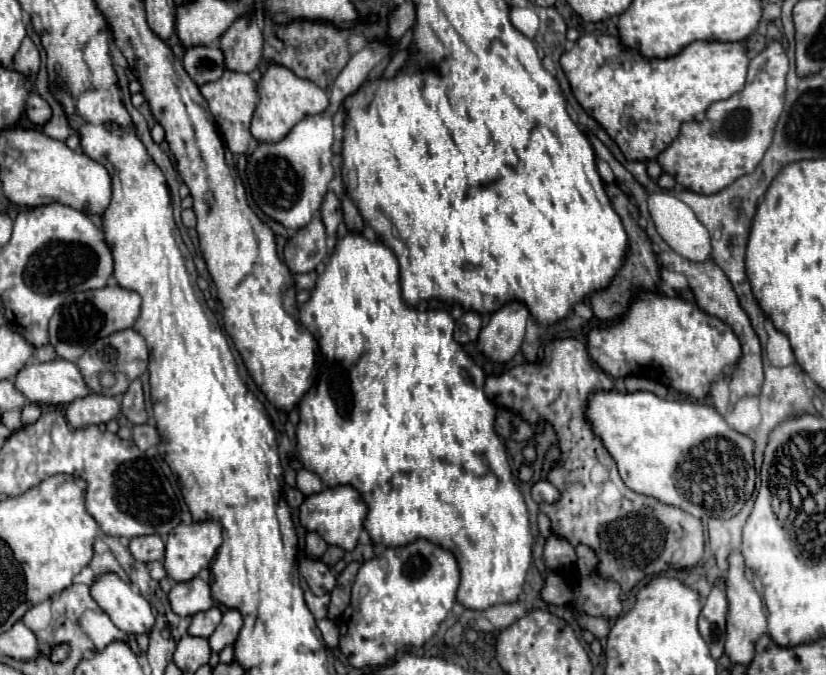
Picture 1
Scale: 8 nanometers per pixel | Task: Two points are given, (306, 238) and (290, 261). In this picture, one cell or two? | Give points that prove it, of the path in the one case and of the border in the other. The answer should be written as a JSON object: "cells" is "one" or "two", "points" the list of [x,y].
{"cells":"one","points":[[290,256]]}

